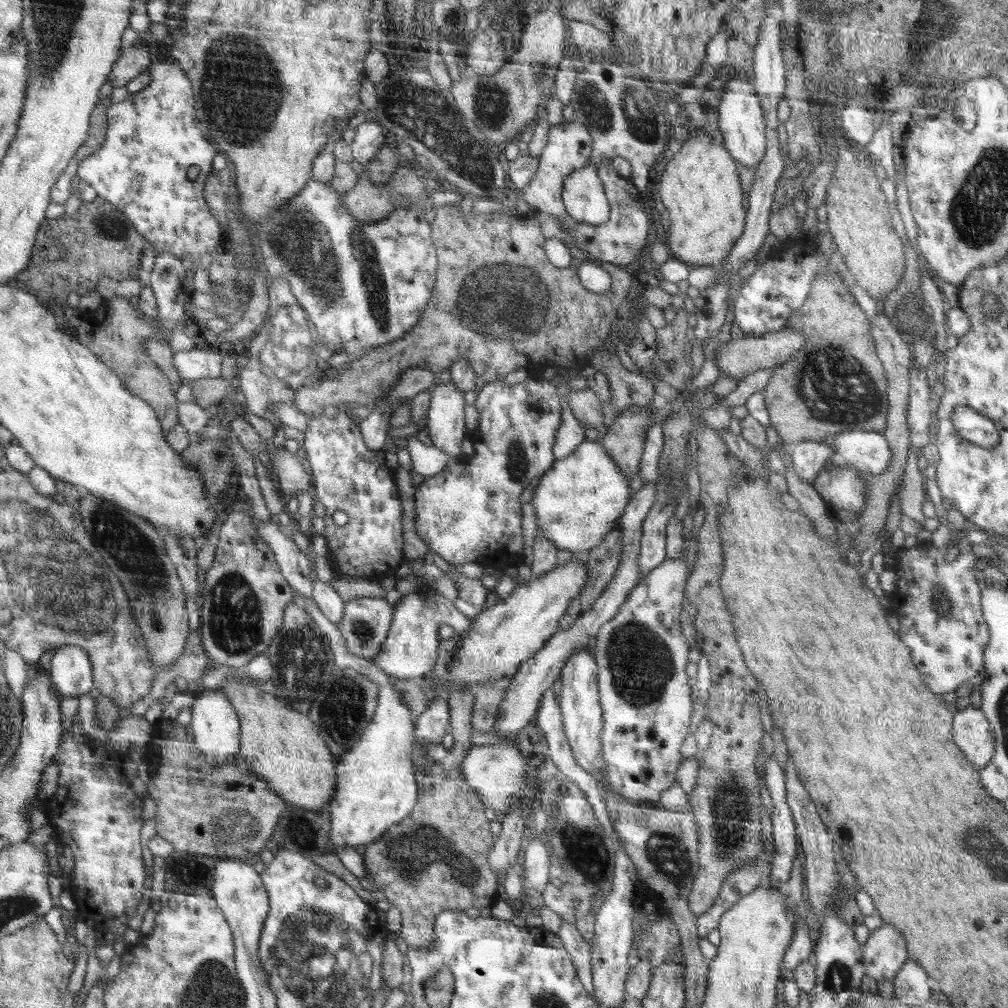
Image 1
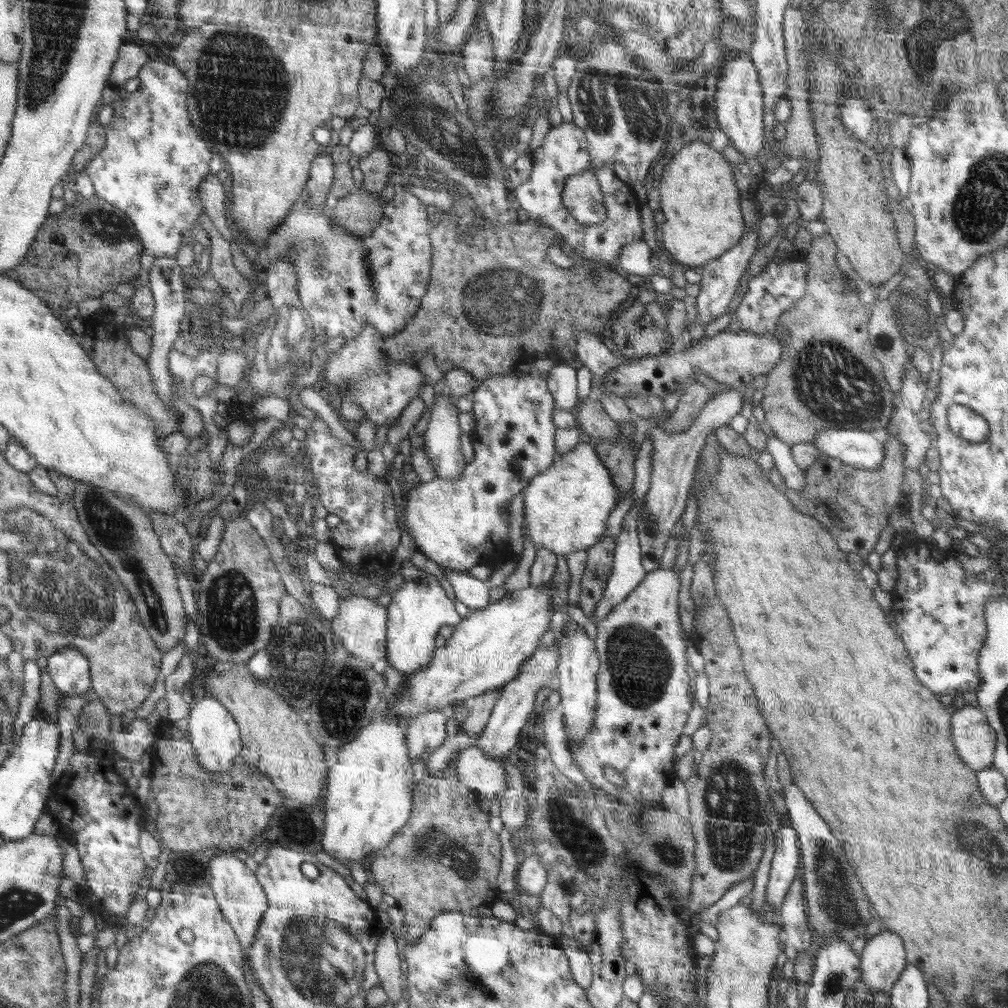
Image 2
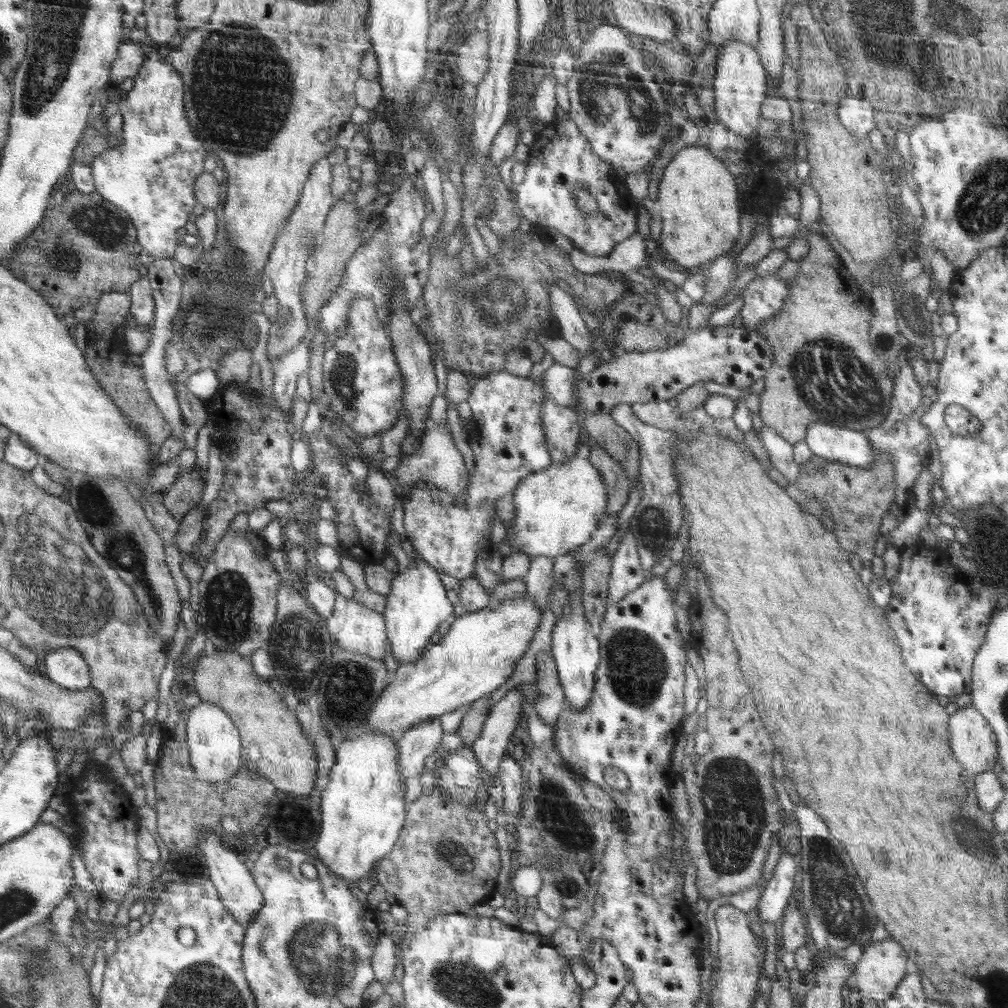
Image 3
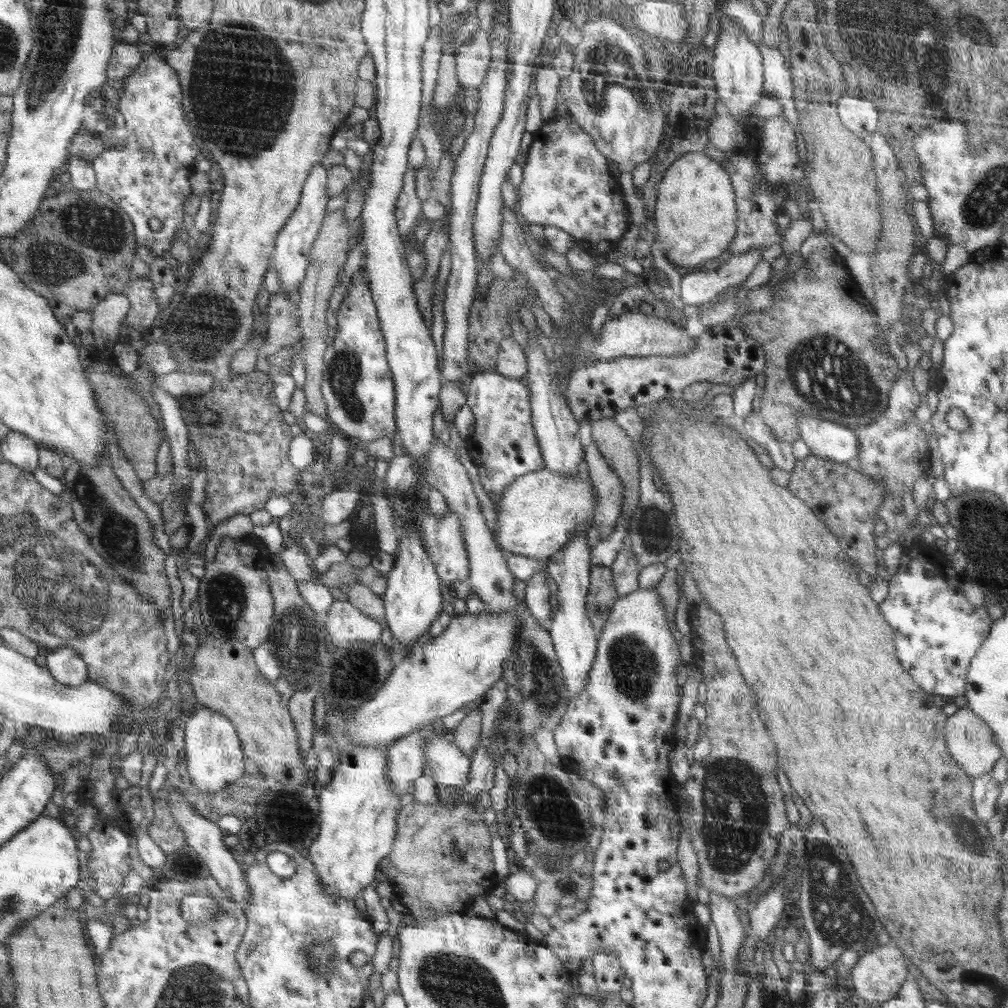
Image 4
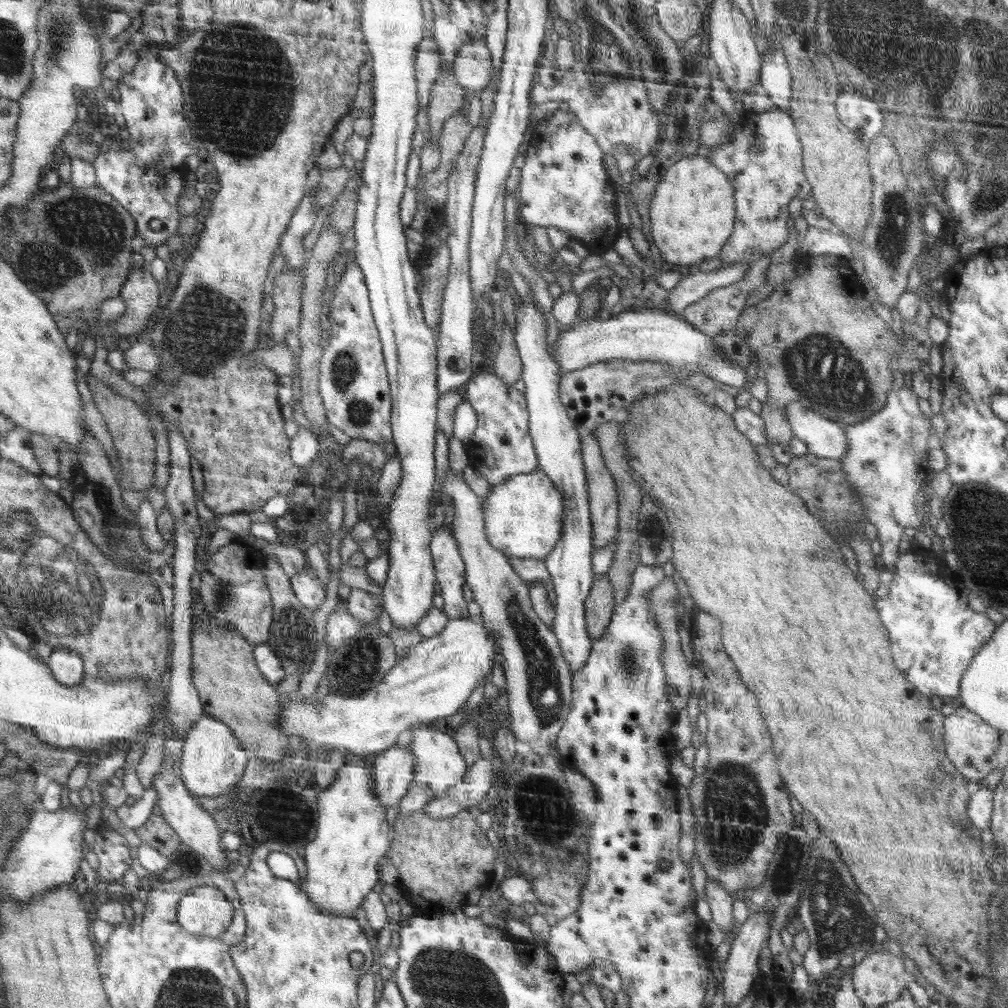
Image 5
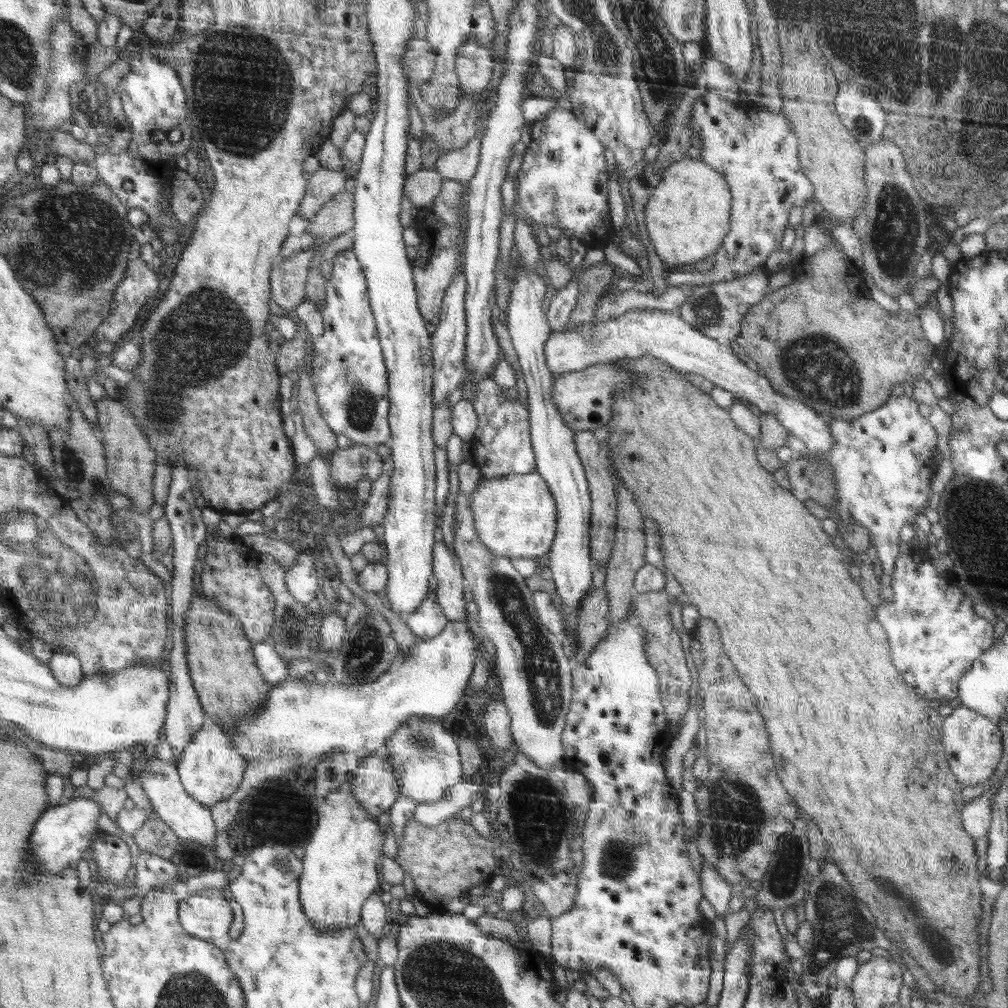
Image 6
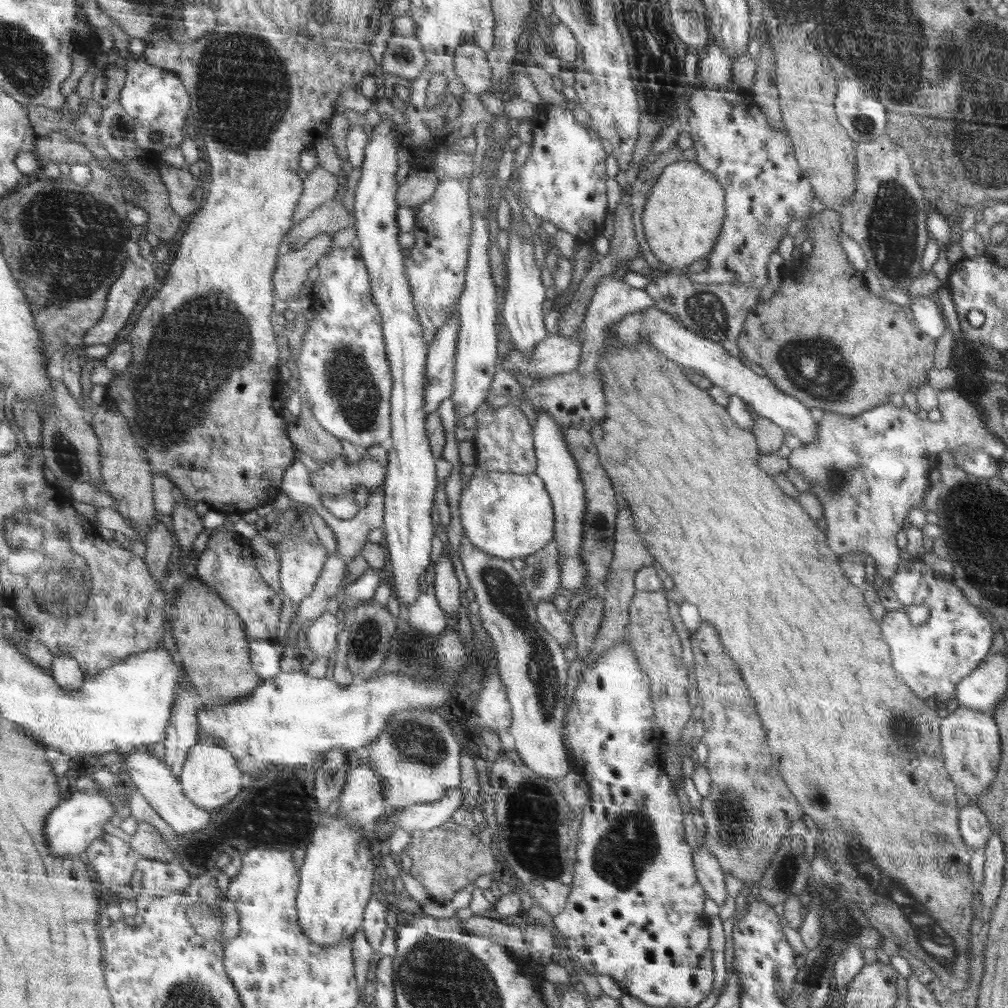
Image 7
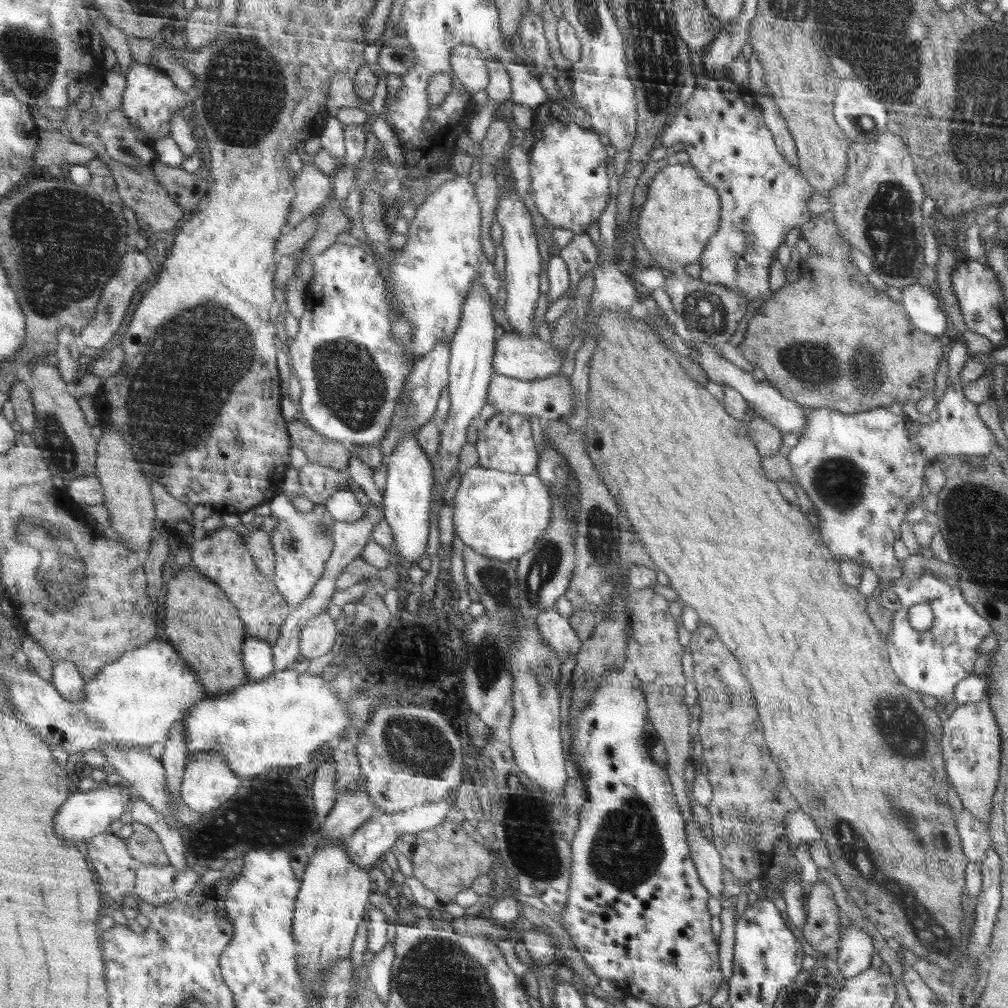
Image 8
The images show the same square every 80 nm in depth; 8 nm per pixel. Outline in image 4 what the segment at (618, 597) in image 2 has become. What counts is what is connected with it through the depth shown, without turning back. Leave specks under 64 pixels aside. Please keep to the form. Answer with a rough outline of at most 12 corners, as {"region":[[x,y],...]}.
{"region":[[629,542],[610,568],[616,596],[639,589],[636,554]]}

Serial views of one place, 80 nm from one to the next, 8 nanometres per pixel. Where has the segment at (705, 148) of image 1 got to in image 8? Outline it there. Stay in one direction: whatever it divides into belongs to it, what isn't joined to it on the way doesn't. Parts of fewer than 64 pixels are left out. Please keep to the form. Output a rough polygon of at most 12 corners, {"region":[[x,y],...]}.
{"region":[[689,163],[649,186],[637,232],[666,273],[699,262],[721,204]]}

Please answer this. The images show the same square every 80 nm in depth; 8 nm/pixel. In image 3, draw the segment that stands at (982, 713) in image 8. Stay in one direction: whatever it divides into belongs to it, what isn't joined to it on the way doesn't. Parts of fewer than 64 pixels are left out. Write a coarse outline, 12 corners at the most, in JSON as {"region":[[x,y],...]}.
{"region":[[974,709],[948,721],[953,757],[971,773],[993,769],[997,738]]}

